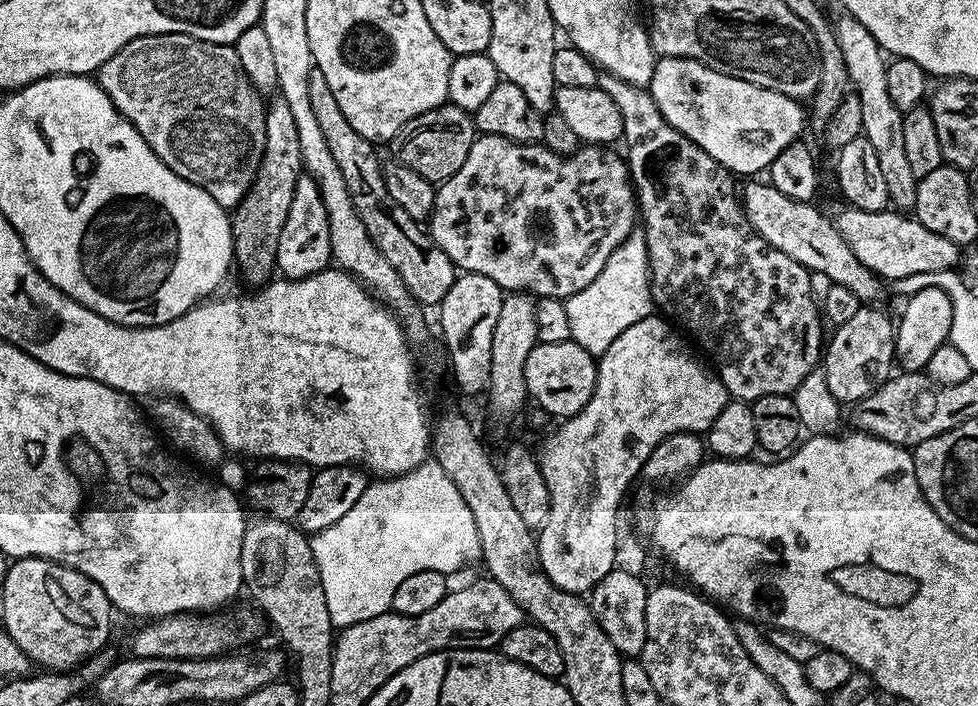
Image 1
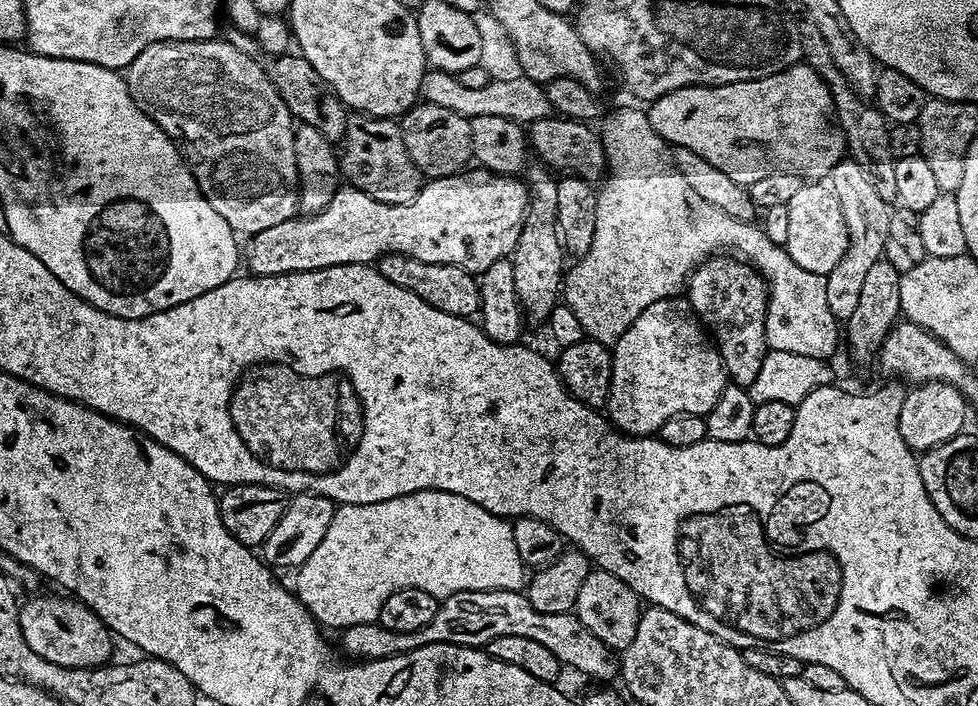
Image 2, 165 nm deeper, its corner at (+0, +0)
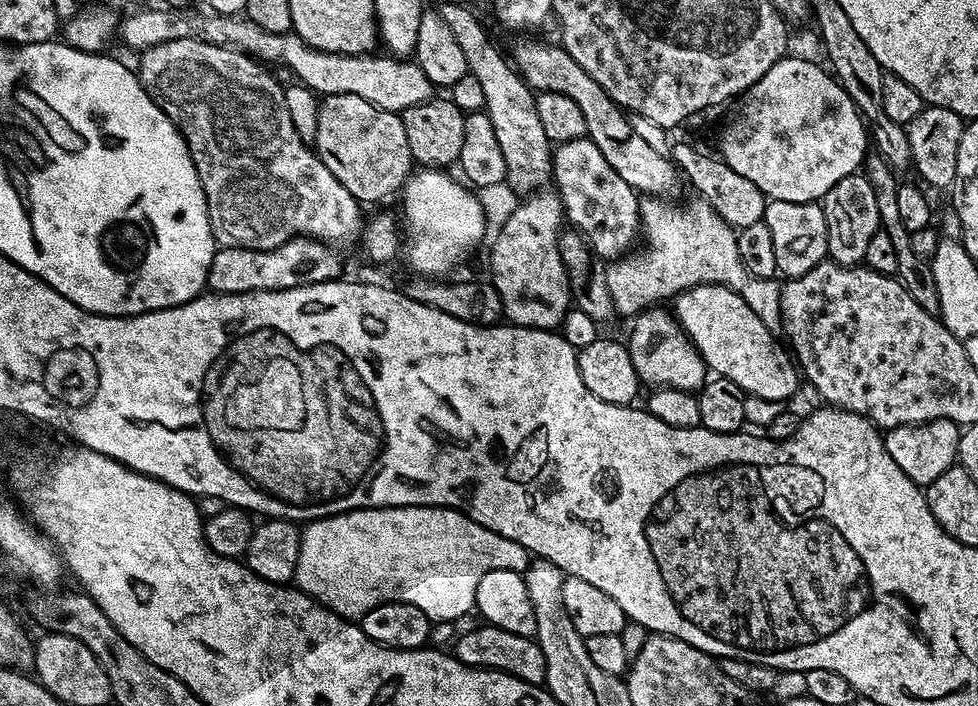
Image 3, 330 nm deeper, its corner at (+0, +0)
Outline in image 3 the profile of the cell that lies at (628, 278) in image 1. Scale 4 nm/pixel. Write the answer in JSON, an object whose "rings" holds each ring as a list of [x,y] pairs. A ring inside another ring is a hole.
{"rings":[[[644,198],[640,202],[640,227],[642,240],[648,245],[641,252],[633,251],[607,265],[606,282],[610,282],[610,298],[614,298],[614,306],[621,317],[635,317],[644,311],[659,305],[664,300],[675,298],[682,292],[699,284],[721,284],[734,290],[762,318],[762,322],[771,332],[779,333],[782,328],[780,318],[781,285],[775,279],[753,278],[742,266],[742,258],[738,258],[737,229],[730,227],[704,200],[692,198],[689,204],[668,204],[664,198]]]}

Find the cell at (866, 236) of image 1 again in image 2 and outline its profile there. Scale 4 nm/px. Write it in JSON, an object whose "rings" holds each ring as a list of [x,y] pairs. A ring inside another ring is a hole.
{"rings":[[[803,183],[790,198],[790,202],[785,204],[784,215],[787,218],[787,238],[784,245],[790,258],[804,270],[822,277],[827,276],[841,261],[851,240],[838,196],[834,194],[831,185]]]}

